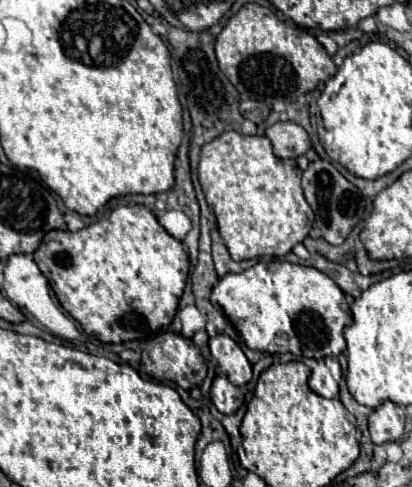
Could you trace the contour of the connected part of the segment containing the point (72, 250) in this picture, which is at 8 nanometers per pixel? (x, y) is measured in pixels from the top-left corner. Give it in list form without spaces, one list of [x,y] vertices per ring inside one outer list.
[[[144,205],[116,207],[108,219],[96,221],[80,231],[48,231],[34,251],[34,261],[54,289],[62,309],[76,319],[88,335],[94,335],[102,343],[146,341],[154,337],[158,329],[168,327],[176,315],[190,269],[182,241],[170,237]]]

